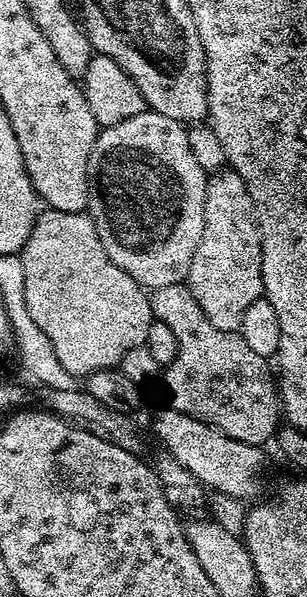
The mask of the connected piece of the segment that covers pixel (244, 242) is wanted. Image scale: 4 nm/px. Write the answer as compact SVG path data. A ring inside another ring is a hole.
M219 169L205 182L205 226L199 247L195 247L195 255L191 259L187 284L199 307L203 307L203 315L207 315L207 319L211 319L219 331L232 333L240 330L247 307L251 307L251 303L255 303L255 299L265 292L261 270L261 231L245 181L234 169Z

